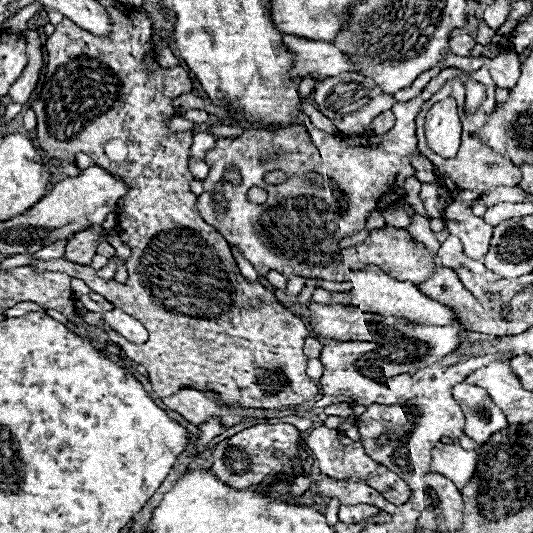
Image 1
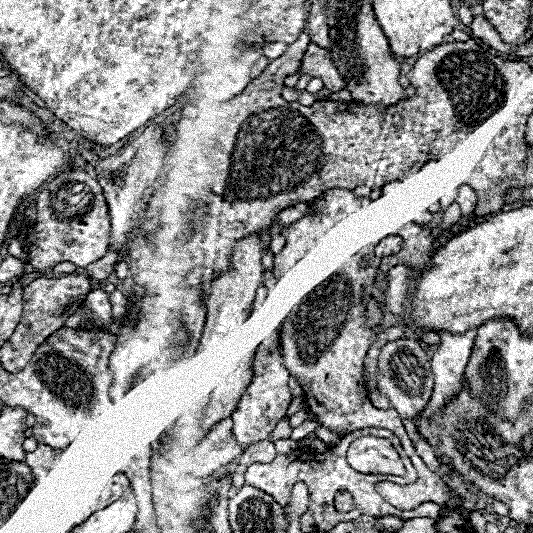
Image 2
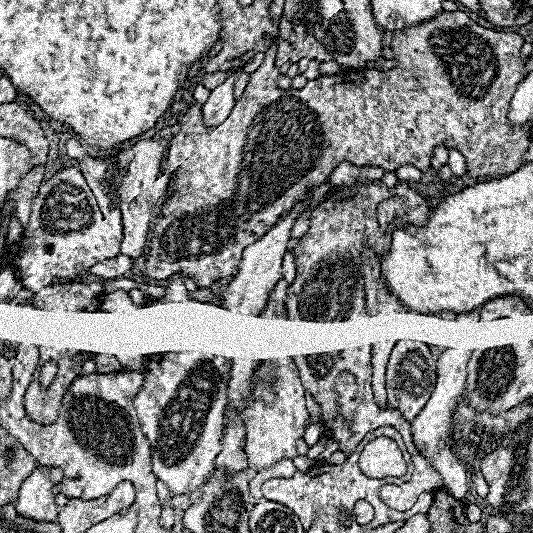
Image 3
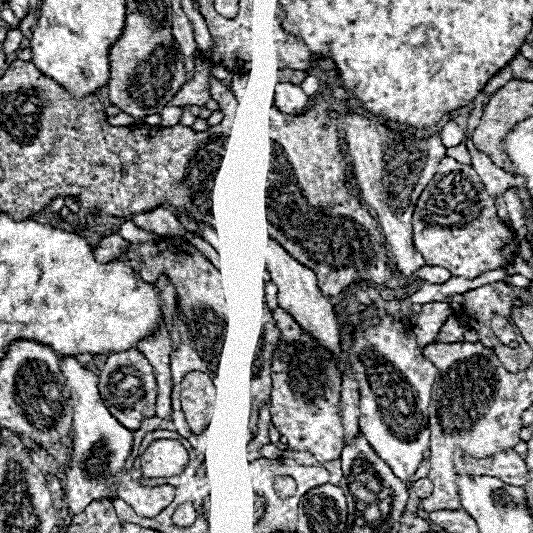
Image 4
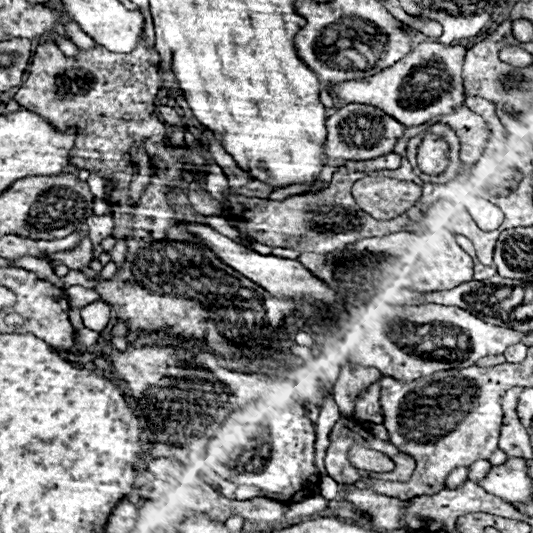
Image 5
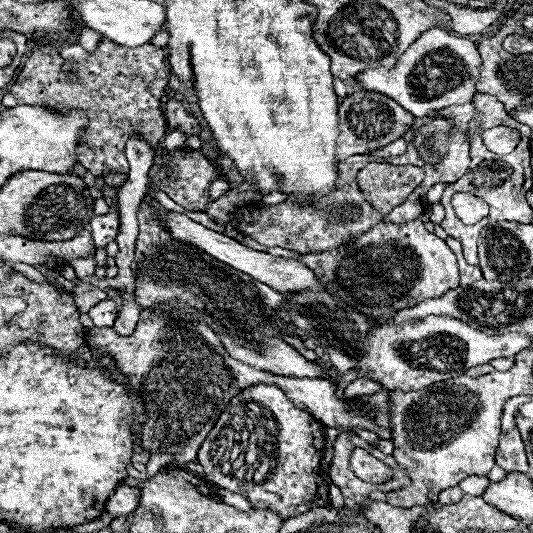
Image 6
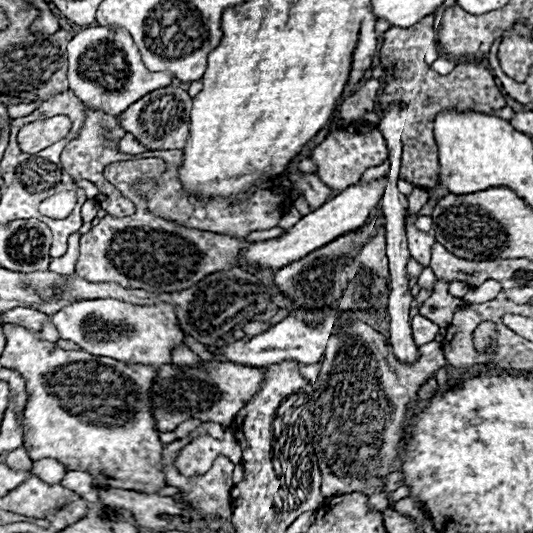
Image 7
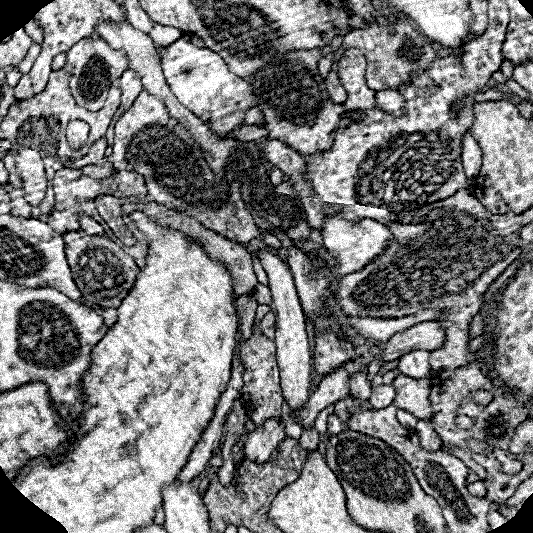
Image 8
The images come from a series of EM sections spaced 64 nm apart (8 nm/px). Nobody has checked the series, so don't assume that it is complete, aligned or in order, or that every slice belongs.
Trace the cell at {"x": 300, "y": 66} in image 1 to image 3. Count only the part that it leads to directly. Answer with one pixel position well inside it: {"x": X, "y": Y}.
{"x": 432, "y": 430}

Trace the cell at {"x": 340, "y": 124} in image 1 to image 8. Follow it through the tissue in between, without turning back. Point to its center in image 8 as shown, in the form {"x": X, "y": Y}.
{"x": 102, "y": 268}

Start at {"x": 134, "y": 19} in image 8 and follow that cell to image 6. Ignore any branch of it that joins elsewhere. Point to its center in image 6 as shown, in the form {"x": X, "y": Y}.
{"x": 394, "y": 359}

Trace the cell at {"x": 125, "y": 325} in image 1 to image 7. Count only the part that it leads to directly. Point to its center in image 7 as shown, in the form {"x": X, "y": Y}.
{"x": 422, "y": 330}

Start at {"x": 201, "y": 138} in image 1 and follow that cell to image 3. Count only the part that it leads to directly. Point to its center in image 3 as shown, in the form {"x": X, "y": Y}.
{"x": 411, "y": 173}

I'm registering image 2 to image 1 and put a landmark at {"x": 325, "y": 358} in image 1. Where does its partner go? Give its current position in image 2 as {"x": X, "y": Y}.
{"x": 184, "y": 284}

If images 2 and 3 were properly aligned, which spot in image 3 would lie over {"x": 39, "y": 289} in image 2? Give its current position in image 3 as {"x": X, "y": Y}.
{"x": 54, "y": 293}

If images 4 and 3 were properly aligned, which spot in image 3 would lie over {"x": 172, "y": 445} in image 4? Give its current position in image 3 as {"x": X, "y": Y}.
{"x": 373, "y": 446}

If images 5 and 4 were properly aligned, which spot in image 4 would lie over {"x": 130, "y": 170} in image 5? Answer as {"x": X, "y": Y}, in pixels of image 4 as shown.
{"x": 119, "y": 157}

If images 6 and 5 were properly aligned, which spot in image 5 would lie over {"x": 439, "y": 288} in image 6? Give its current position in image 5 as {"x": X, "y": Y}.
{"x": 451, "y": 282}

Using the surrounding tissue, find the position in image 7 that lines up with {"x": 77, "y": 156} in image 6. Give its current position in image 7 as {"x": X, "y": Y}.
{"x": 447, "y": 173}

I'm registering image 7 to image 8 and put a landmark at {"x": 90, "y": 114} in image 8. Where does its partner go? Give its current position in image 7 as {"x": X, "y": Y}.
{"x": 52, "y": 226}

